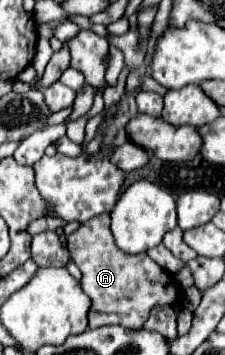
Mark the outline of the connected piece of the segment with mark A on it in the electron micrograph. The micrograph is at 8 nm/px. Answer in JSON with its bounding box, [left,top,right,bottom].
[67,214,181,328]

